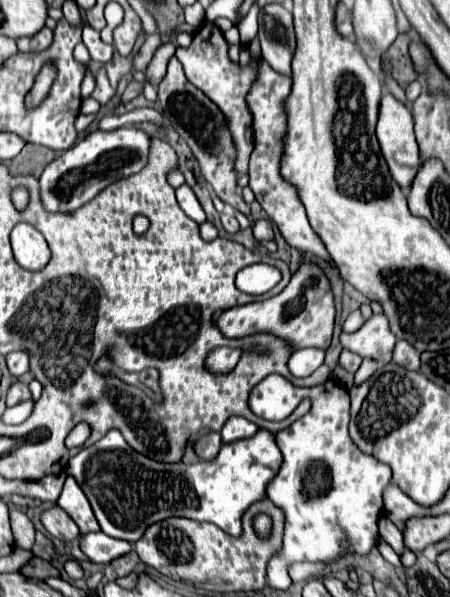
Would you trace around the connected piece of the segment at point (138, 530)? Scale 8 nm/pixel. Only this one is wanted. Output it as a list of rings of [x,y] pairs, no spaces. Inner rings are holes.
[[[110,429],[100,441],[96,441],[88,449],[82,449],[78,455],[74,455],[68,461],[68,469],[66,469],[68,475],[72,475],[76,479],[76,483],[80,485],[80,489],[86,493],[86,497],[94,509],[94,515],[96,515],[102,531],[106,533],[104,535],[100,531],[100,533],[84,535],[80,539],[80,547],[90,557],[90,561],[100,563],[100,565],[110,563],[124,555],[124,541],[136,543],[144,535],[148,525],[154,525],[168,517],[210,521],[210,523],[218,525],[222,531],[238,537],[242,531],[242,523],[240,523],[242,513],[254,501],[260,501],[266,495],[266,485],[278,473],[280,463],[282,463],[282,453],[274,441],[274,435],[266,429],[260,429],[254,437],[248,437],[248,439],[224,443],[216,459],[198,461],[194,465],[186,465],[182,461],[180,463],[162,463],[162,461],[148,459],[146,455],[132,451],[132,447],[124,441],[124,437],[118,429]]]

